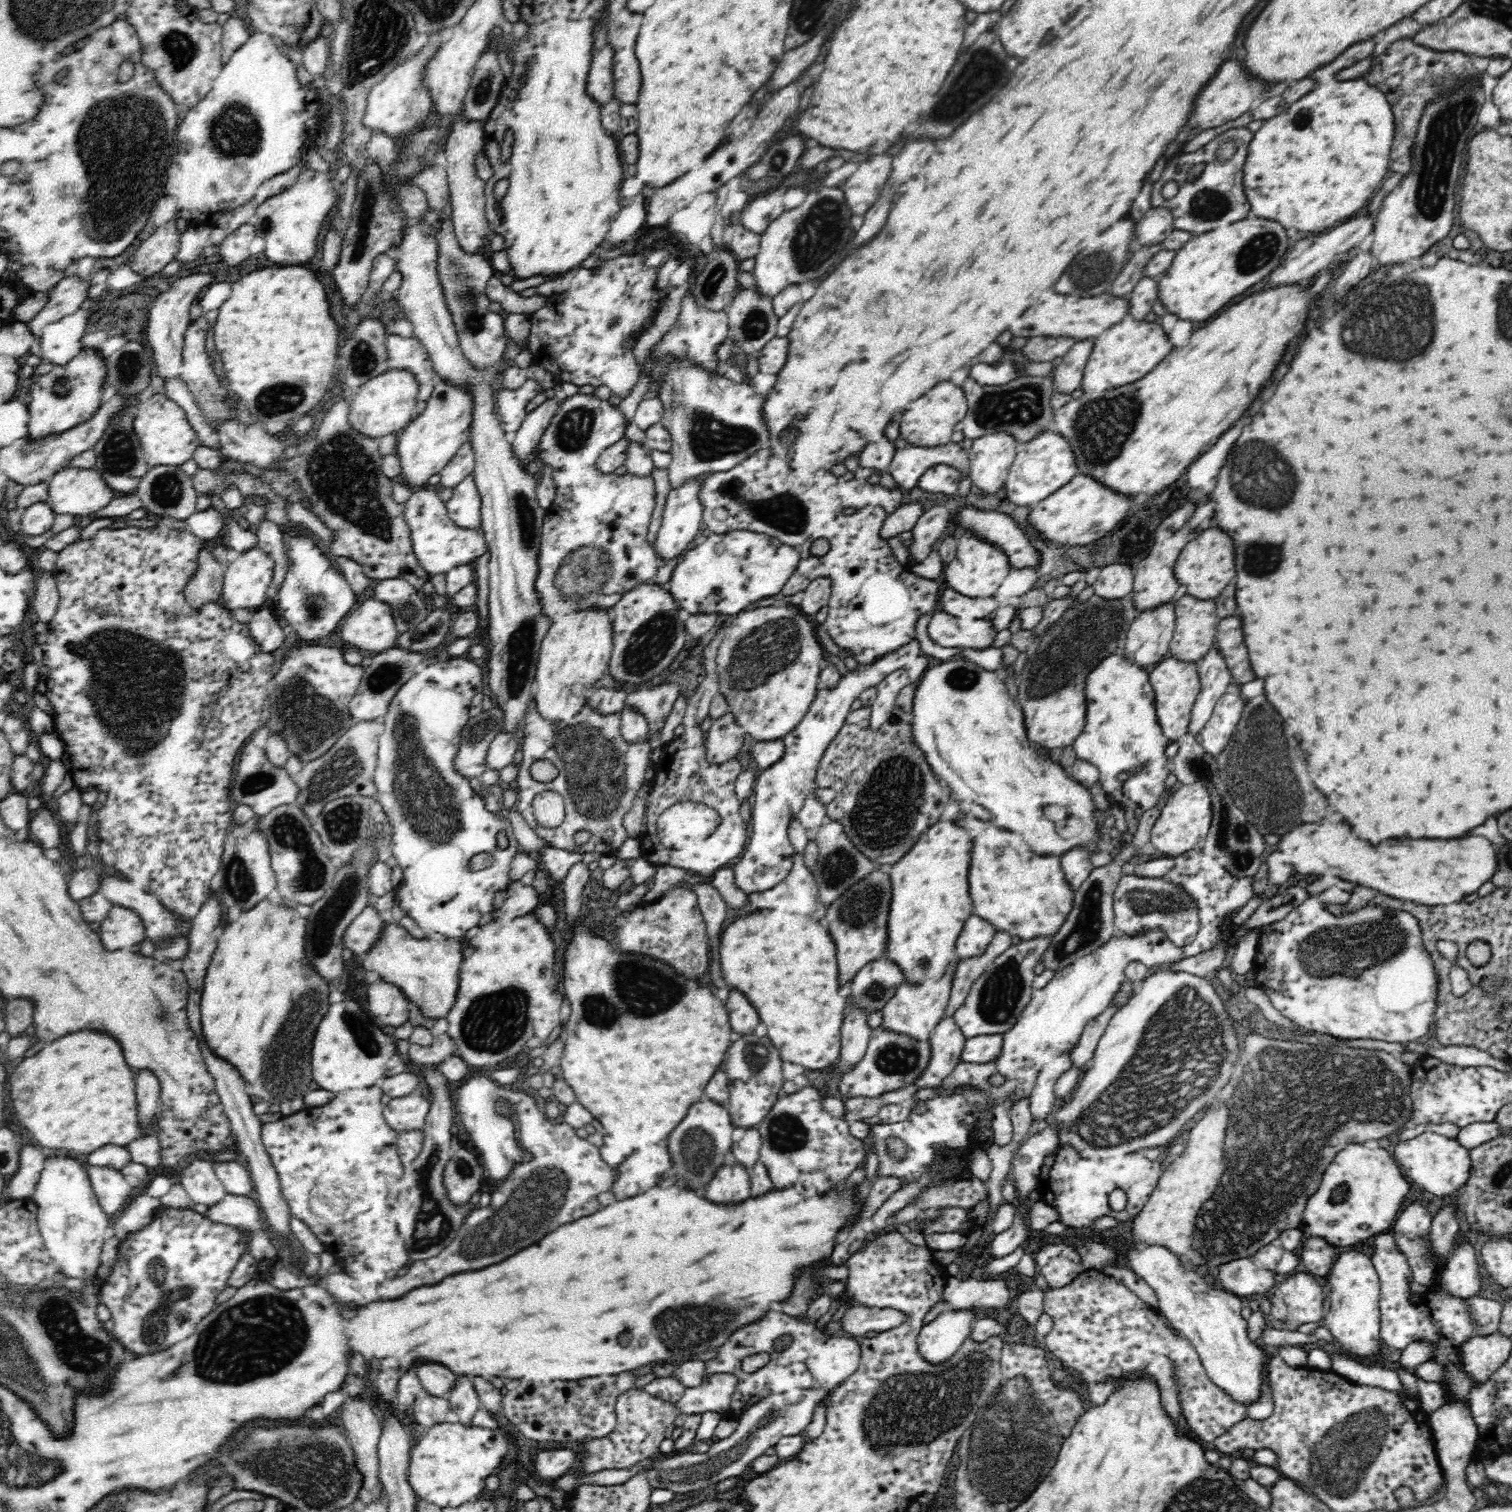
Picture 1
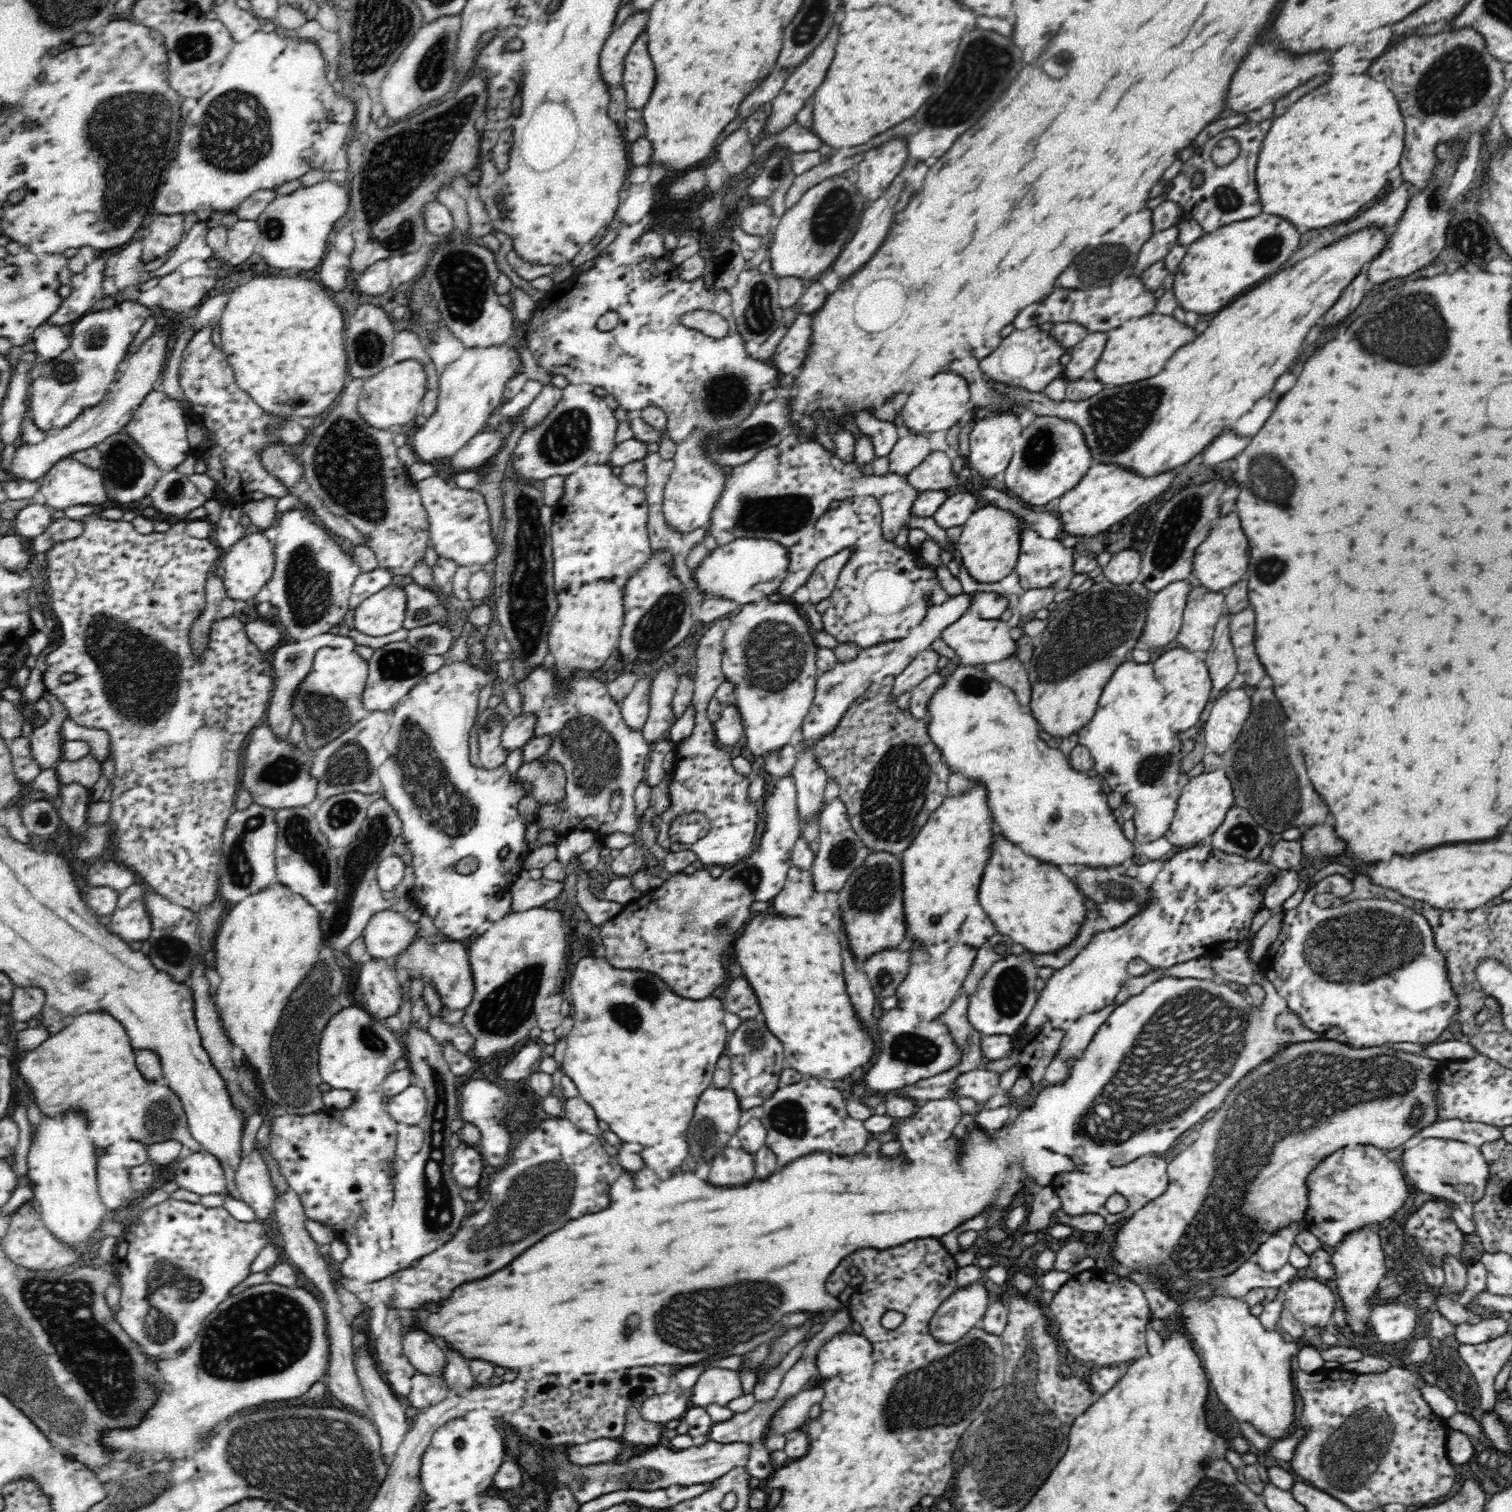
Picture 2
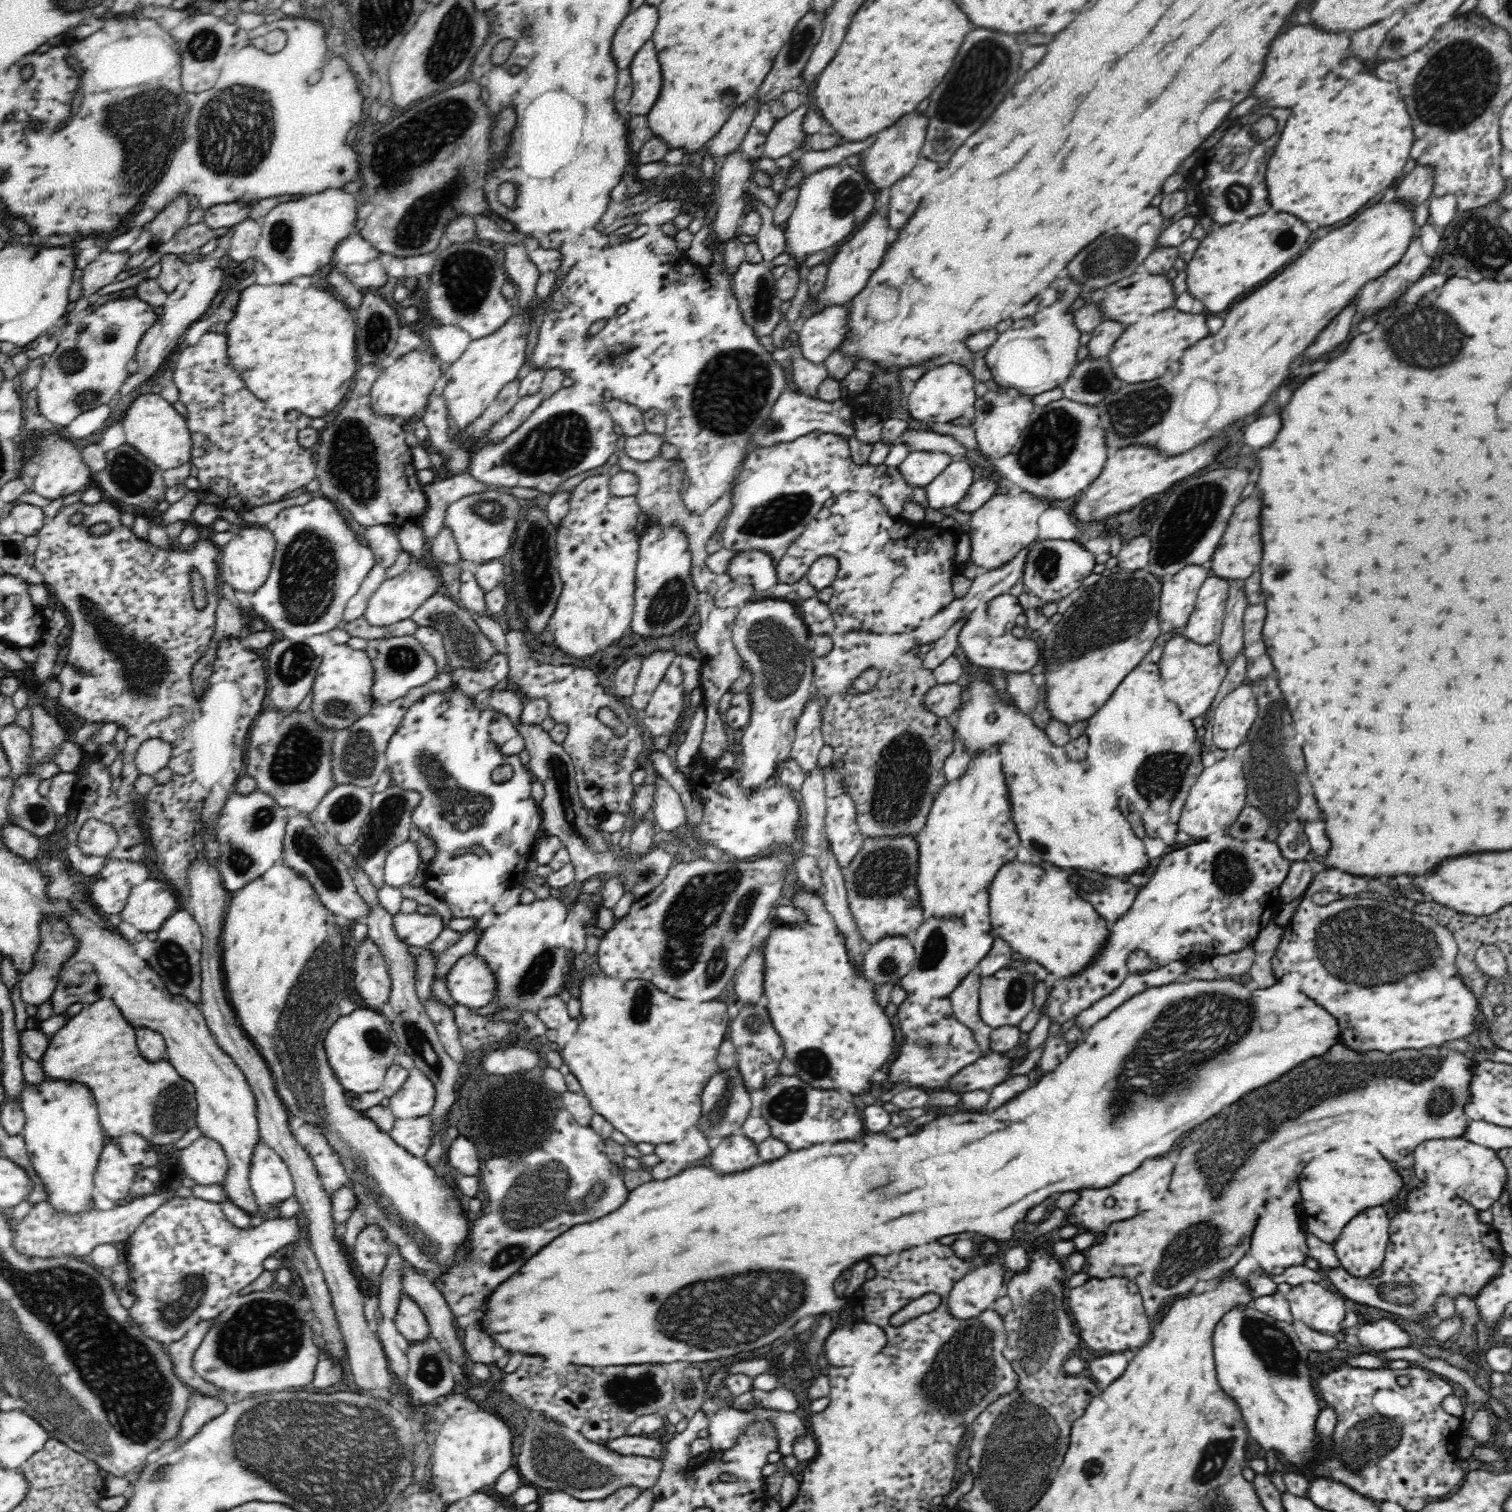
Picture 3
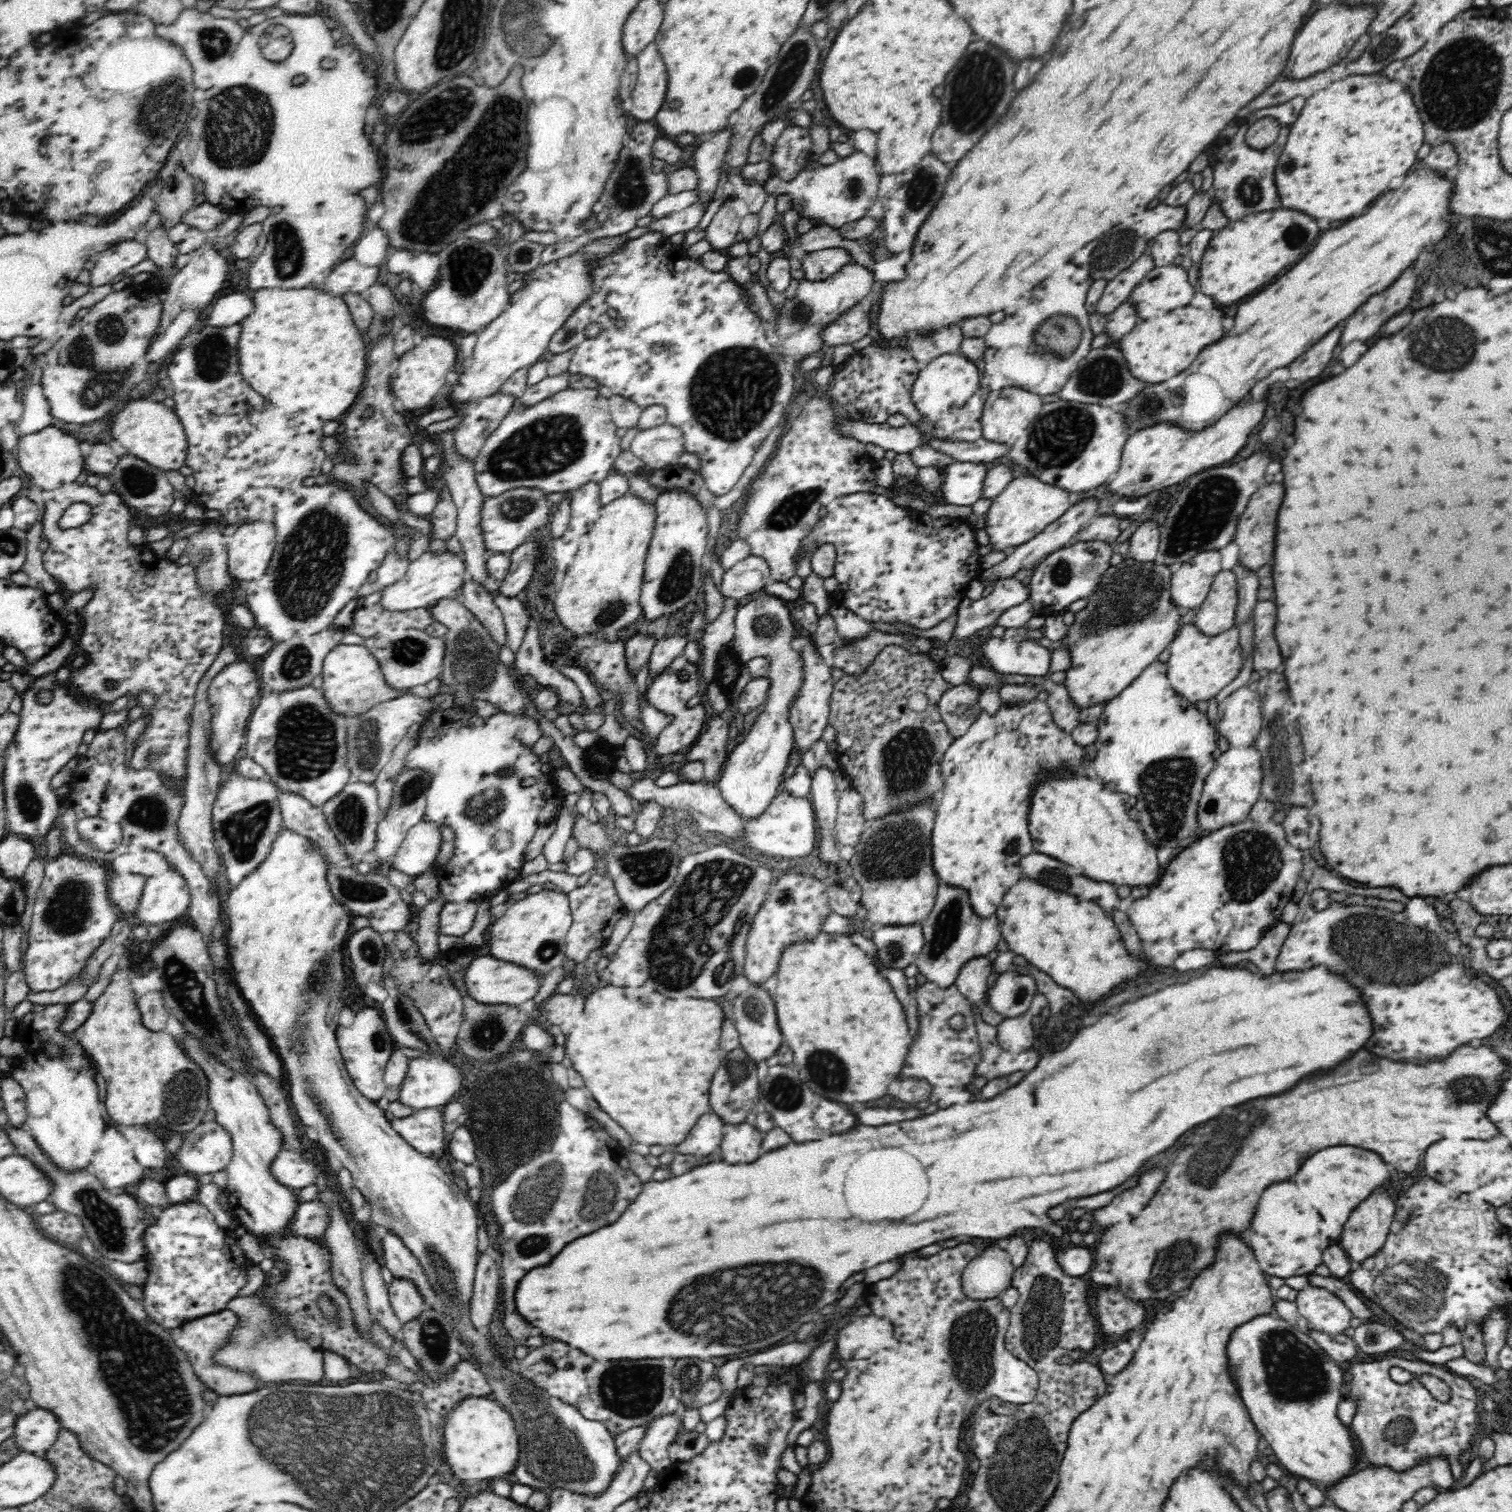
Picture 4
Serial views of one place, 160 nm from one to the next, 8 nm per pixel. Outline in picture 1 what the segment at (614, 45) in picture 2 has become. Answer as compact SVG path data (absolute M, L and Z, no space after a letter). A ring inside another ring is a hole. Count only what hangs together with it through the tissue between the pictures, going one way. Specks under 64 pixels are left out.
M606 45L593 53L587 77L587 96L599 106L606 106L613 100L614 82L612 76L612 47Z

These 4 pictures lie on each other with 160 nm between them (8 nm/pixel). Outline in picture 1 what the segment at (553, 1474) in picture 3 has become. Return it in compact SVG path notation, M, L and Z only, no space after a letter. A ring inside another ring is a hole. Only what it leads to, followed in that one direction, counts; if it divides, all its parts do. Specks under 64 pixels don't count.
M800 1389L795 1392L777 1393L760 1399L748 1407L739 1418L736 1430L709 1446L706 1453L696 1453L689 1449L672 1453L657 1461L648 1473L653 1488L664 1488L675 1493L692 1492L716 1485L730 1477L738 1477L746 1472L746 1466L762 1456L784 1436L804 1434L806 1427L813 1421L818 1402L814 1402L814 1390Z

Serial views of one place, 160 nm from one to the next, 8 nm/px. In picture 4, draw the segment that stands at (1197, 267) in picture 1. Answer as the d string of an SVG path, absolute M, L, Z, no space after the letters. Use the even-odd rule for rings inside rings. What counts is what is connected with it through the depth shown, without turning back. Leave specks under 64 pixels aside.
M1286 208L1229 221L1227 226L1214 232L1199 261L1200 292L1212 296L1222 306L1228 306L1272 282L1286 266L1294 266L1314 248L1318 234L1320 228L1314 218Z

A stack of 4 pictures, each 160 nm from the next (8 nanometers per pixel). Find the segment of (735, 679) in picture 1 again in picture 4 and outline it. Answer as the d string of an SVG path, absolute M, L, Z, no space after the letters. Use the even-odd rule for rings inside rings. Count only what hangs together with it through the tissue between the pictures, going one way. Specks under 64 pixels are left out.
M761 590L757 595L745 601L735 616L735 634L733 652L739 662L748 662L753 658L768 659L768 695L765 704L748 732L737 740L736 748L731 750L716 786L721 795L743 818L756 818L772 804L778 794L784 770L794 752L795 734L790 718L790 708L798 698L798 692L804 682L804 661L799 650L792 647L794 639L801 635L798 621L788 606L780 598L768 595Z

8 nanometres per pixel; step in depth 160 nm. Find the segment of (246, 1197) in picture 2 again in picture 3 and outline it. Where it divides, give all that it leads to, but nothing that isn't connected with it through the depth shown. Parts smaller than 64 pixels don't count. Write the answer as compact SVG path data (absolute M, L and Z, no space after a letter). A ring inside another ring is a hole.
M256 1140L250 1156L248 1183L254 1193L258 1212L251 1215L250 1224L260 1226L270 1219L282 1201L288 1200L295 1191L292 1176L287 1164L270 1145Z

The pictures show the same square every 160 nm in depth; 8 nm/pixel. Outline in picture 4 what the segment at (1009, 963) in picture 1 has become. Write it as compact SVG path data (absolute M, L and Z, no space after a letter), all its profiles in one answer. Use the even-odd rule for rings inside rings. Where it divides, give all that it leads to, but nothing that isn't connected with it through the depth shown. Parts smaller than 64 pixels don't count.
M1005 971L987 988L987 1001L1004 1019L1016 1018L1030 1008L1036 989L1037 982L1032 976Z

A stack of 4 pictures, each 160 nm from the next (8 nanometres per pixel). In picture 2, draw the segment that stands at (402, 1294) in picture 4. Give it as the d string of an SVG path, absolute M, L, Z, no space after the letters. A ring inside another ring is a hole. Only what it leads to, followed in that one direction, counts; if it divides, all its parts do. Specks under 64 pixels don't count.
M412 1329L403 1331L403 1354L408 1362L416 1369L416 1372L428 1377L442 1377L446 1366L444 1352L436 1346L432 1336L420 1329L412 1332Z

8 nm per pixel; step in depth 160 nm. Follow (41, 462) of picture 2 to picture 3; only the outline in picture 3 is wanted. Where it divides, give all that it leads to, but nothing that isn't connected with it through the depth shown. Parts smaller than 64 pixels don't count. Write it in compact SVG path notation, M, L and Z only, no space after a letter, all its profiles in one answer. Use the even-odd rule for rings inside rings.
M207 259L196 261L188 265L188 279L184 279L168 295L162 306L162 313L157 317L156 322L144 333L142 340L138 343L134 361L138 364L134 374L141 374L142 381L134 388L138 388L147 380L154 378L156 372L160 372L160 366L170 356L172 348L178 344L182 334L193 322L199 320L200 316L208 310L212 298L216 296L218 288L222 286L224 274L219 268L218 260Z

